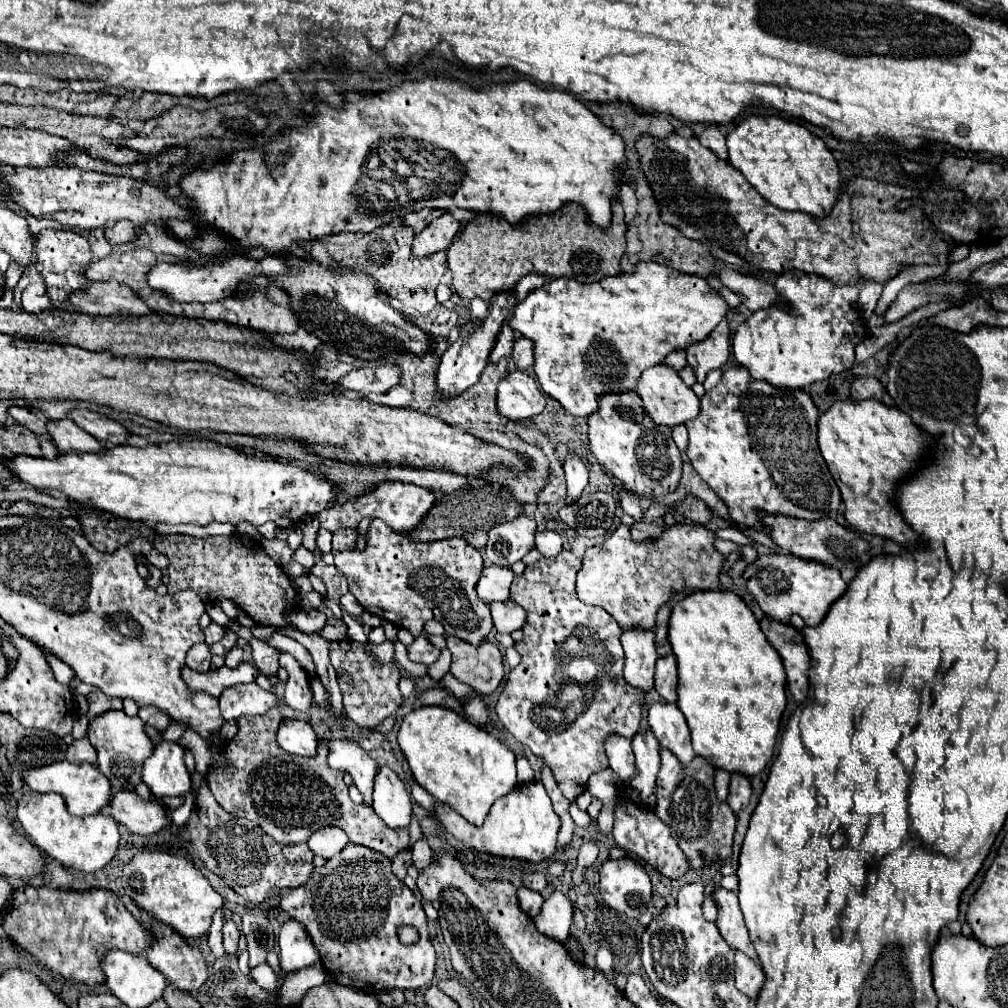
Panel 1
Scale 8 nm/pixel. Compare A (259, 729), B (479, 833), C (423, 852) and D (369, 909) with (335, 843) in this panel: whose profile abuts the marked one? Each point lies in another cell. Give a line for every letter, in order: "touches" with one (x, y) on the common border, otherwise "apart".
A: touches (331, 825)
B: apart
C: apart
D: touches (339, 852)

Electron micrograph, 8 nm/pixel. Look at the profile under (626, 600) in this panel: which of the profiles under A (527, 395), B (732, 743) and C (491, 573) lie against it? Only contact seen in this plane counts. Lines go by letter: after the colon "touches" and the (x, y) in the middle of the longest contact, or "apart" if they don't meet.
A: apart
B: touches (707, 589)
C: apart

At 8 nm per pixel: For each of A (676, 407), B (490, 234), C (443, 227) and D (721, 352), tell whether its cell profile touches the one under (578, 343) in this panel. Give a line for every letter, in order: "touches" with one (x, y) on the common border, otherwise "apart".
A: touches (643, 372)
B: touches (587, 283)
C: apart
D: touches (707, 336)

